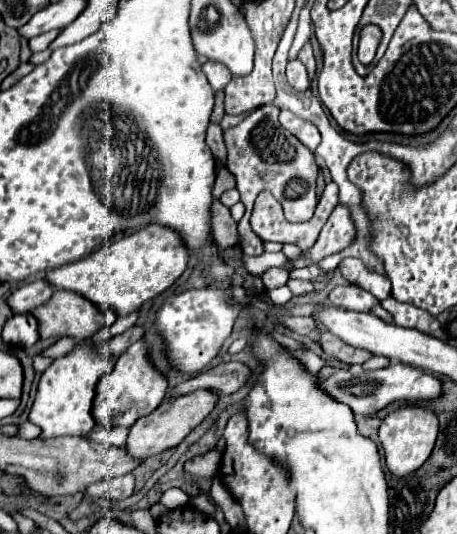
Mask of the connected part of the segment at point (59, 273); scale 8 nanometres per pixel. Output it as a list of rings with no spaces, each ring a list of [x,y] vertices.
[[[147,225],[137,233],[123,237],[111,245],[103,245],[85,259],[57,267],[47,273],[47,281],[57,289],[77,291],[93,301],[101,311],[113,309],[119,317],[139,309],[145,301],[167,291],[187,269],[189,251],[175,229]]]

